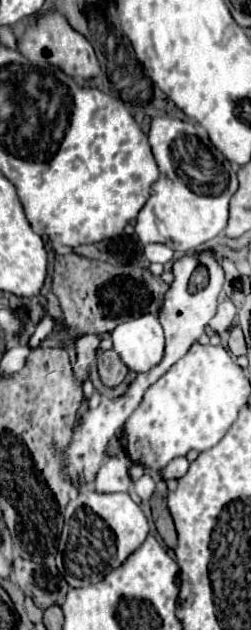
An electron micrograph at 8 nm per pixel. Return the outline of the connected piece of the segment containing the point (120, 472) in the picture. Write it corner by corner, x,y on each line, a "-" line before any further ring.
119,451
119,455
109,457
101,463
95,475
95,491
97,493
115,493
115,491
129,491
133,487
129,479
129,457

